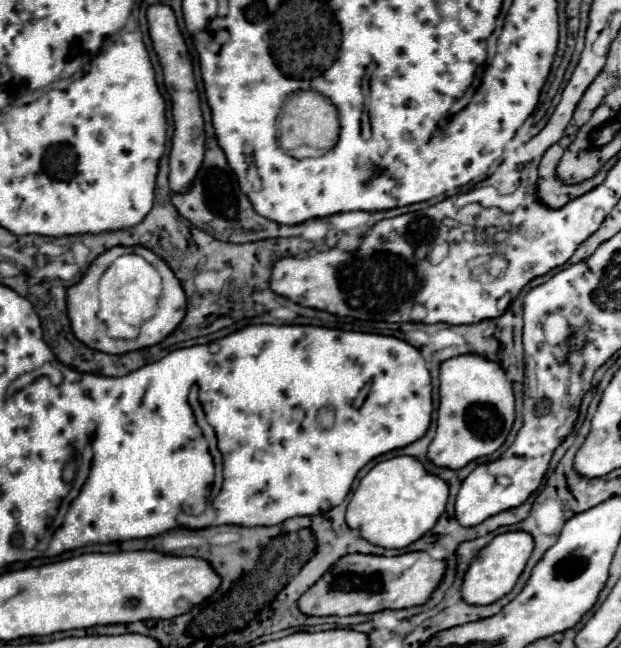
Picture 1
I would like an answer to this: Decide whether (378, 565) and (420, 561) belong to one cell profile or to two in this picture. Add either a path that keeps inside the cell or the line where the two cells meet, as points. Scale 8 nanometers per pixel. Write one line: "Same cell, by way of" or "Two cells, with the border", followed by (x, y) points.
Same cell, by way of (418, 558)

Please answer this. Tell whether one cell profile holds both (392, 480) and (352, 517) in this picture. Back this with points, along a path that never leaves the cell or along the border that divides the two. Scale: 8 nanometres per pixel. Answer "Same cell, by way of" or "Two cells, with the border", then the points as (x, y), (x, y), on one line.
Same cell, by way of (377, 503)

